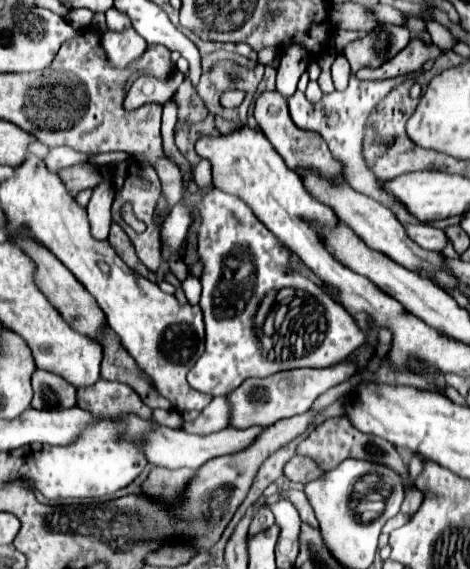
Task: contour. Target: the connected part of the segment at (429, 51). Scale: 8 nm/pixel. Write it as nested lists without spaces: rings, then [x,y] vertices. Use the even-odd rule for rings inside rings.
[[[412,38],[410,44],[400,50],[392,60],[387,60],[376,70],[360,70],[356,72],[358,78],[362,80],[380,80],[380,78],[396,78],[396,76],[406,76],[412,72],[420,72],[426,60],[436,60],[440,56],[438,46],[428,46],[420,38]]]

